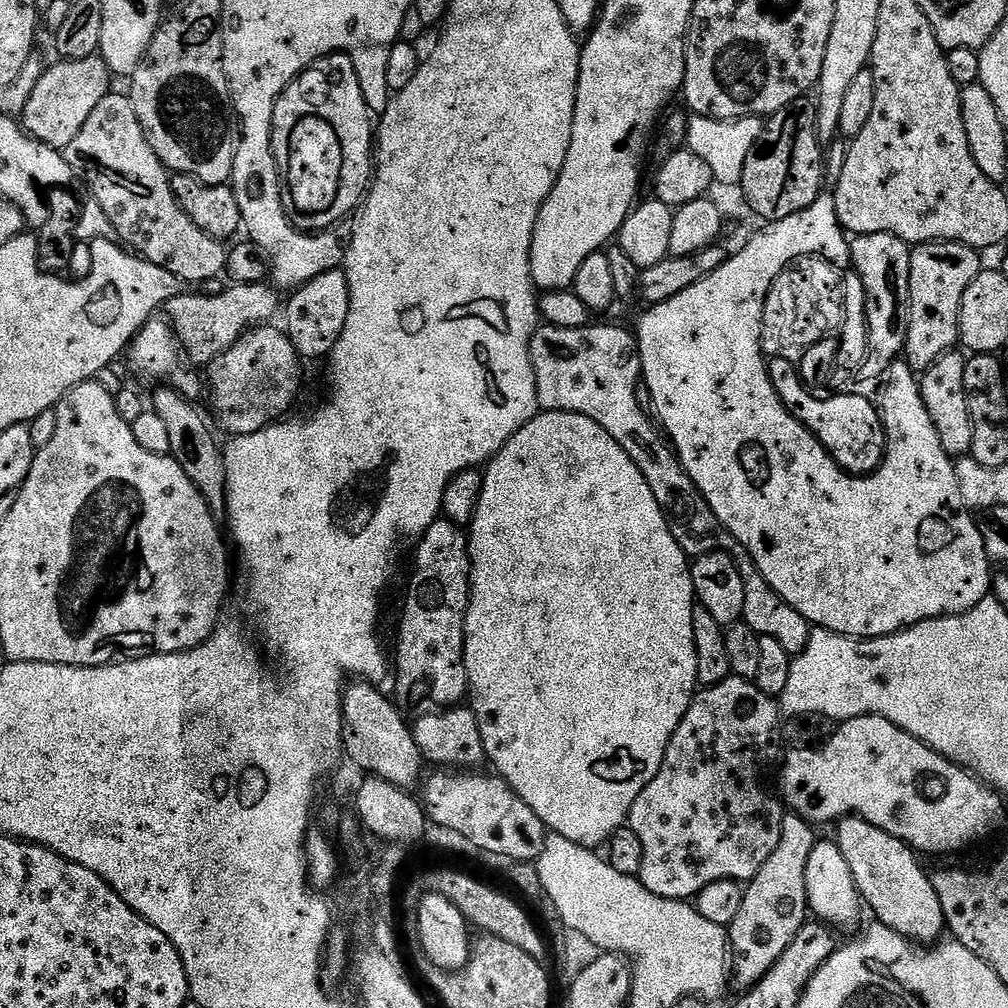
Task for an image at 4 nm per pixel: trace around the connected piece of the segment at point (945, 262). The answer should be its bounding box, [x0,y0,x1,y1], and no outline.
[903,240,982,370]

